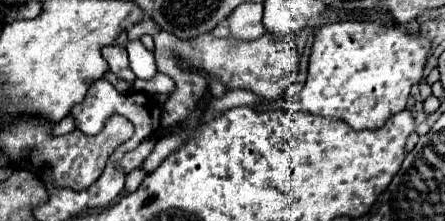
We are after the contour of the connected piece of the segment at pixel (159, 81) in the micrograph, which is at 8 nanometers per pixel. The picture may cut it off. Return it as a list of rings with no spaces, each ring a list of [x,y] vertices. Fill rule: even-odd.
[[[157,74],[151,80],[135,80],[133,88],[137,92],[145,92],[145,94],[151,94],[151,96],[155,96],[155,94],[167,94],[169,96],[175,90],[175,82],[165,74]]]

